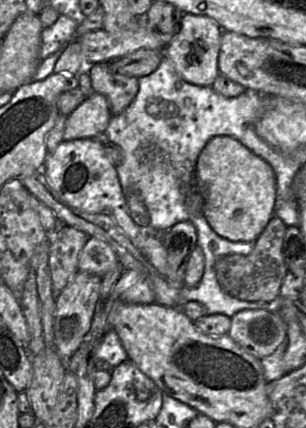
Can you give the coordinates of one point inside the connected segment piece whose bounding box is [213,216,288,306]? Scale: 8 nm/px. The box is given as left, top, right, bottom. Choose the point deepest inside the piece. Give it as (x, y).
(258, 276)

